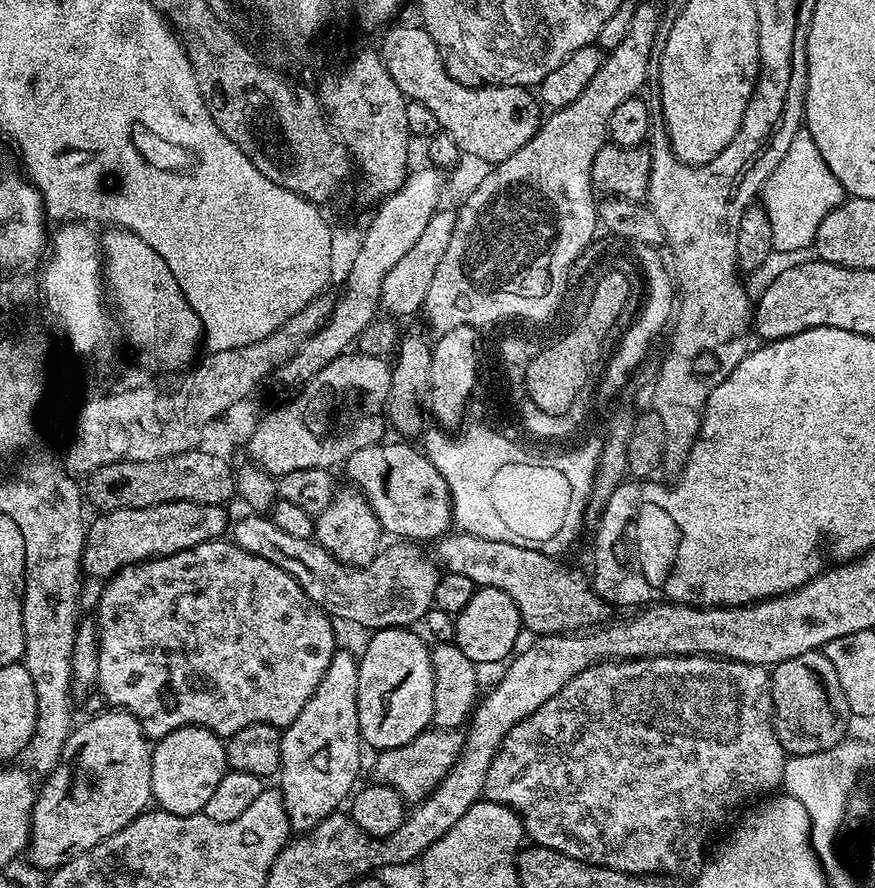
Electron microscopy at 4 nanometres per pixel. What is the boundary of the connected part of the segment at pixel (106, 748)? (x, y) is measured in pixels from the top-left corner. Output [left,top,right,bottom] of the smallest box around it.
[26,707,152,870]

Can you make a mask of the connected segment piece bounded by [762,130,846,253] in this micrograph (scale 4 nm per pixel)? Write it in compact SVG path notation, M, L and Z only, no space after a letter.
M807 131L797 132L794 142L790 142L790 150L786 150L786 158L778 162L778 166L772 171L772 177L762 189L762 203L770 218L770 230L774 230L773 249L777 253L796 252L799 248L811 249L826 214L830 214L830 210L843 204L845 199L843 186L838 182L838 178L834 178L830 166L826 166L822 154L818 154L818 146L814 146L814 138L810 138Z

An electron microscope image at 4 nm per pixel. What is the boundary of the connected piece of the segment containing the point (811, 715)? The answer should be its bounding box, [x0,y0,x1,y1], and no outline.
[770,651,850,756]

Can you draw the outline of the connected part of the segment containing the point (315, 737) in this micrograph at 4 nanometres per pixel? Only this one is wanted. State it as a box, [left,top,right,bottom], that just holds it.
[278,650,362,834]

